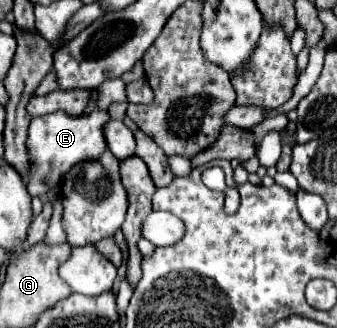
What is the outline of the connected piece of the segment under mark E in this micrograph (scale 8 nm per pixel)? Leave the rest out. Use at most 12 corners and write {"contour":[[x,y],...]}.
{"contour":[[108,111],[32,117],[28,191],[106,151]]}

